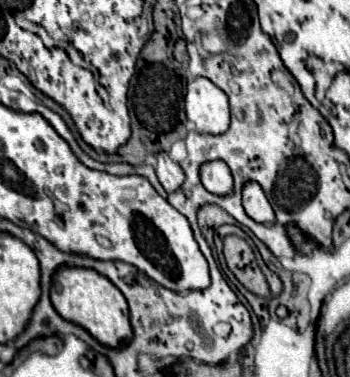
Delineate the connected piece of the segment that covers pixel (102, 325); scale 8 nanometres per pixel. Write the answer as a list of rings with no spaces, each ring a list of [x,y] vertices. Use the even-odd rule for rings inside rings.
[[[60,267],[56,271],[52,283],[52,305],[58,315],[70,323],[86,329],[100,345],[120,349],[132,337],[132,323],[128,313],[128,303],[124,295],[102,275],[92,269],[76,269],[76,267]]]

